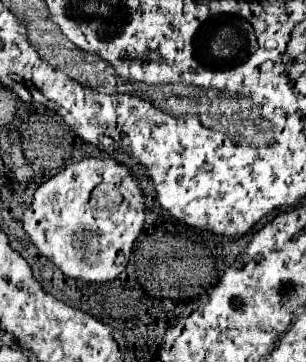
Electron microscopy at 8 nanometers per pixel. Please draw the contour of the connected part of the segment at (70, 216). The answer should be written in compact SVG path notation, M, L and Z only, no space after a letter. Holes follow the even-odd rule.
M85 157L61 169L55 177L39 185L35 191L35 201L23 215L23 229L39 249L43 257L53 261L67 277L105 283L115 279L131 257L135 239L141 235L145 225L145 193L139 185L137 175L131 167L115 159L95 159ZM111 181L123 195L121 205L103 223L93 217L89 207L89 195L95 185Z

